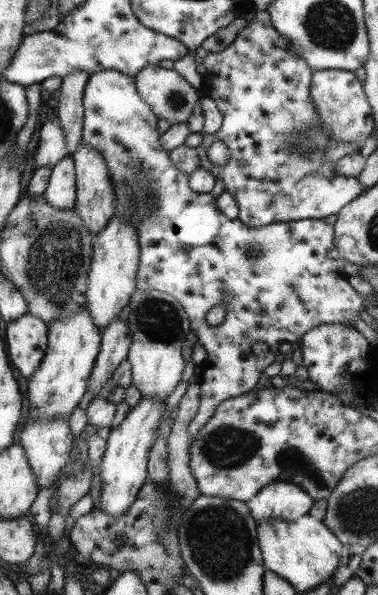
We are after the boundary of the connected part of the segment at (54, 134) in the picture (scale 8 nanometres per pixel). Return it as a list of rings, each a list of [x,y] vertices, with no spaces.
[[[45,120],[39,128],[38,138],[37,148],[32,156],[35,167],[52,168],[67,155],[64,137],[58,121]]]

